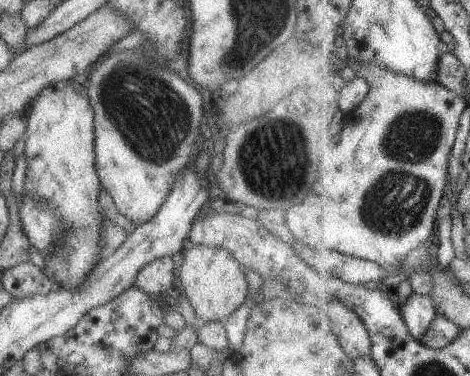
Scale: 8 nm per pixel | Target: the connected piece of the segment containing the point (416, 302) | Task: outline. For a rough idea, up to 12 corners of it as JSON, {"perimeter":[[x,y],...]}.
{"perimeter":[[411,293],[400,306],[420,341],[438,315],[431,295]]}

